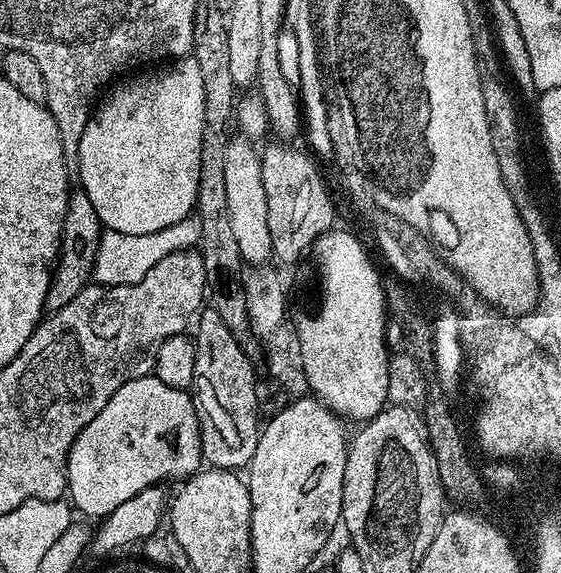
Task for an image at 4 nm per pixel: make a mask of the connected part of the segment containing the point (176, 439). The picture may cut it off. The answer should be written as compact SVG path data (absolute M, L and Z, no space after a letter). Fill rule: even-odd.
M154 375L133 379L122 385L101 407L97 419L77 435L67 456L67 492L70 504L87 517L108 517L125 499L133 499L143 489L158 486L166 477L186 479L200 468L203 461L204 434L199 434L201 413L192 394L185 389L169 387Z

